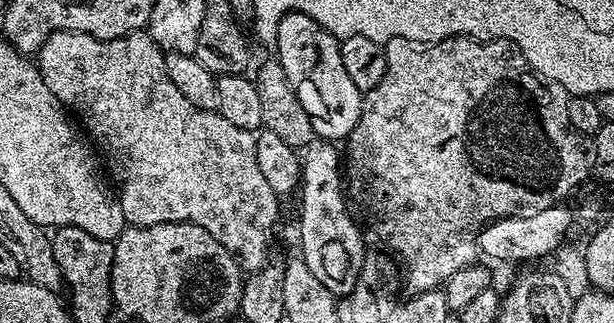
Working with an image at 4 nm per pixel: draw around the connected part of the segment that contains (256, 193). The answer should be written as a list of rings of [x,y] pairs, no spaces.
[[[52,31],[37,52],[35,62],[47,89],[51,89],[51,93],[60,101],[62,107],[81,118],[82,128],[85,126],[89,130],[88,138],[95,144],[111,179],[113,174],[112,182],[120,198],[126,224],[134,227],[150,227],[160,223],[194,223],[207,229],[207,233],[211,233],[211,237],[215,237],[219,245],[223,245],[235,256],[237,262],[241,264],[242,272],[256,273],[270,262],[269,246],[272,245],[273,234],[277,231],[277,205],[281,203],[280,198],[271,189],[271,185],[263,181],[263,172],[259,169],[259,160],[255,157],[257,136],[252,131],[238,129],[236,125],[231,125],[231,121],[223,121],[223,117],[216,111],[200,111],[198,107],[191,105],[191,101],[187,101],[187,97],[183,97],[179,89],[175,89],[171,77],[167,77],[165,56],[166,52],[162,51],[145,31],[133,31],[130,35],[124,35],[118,39],[96,39],[74,31]]]

